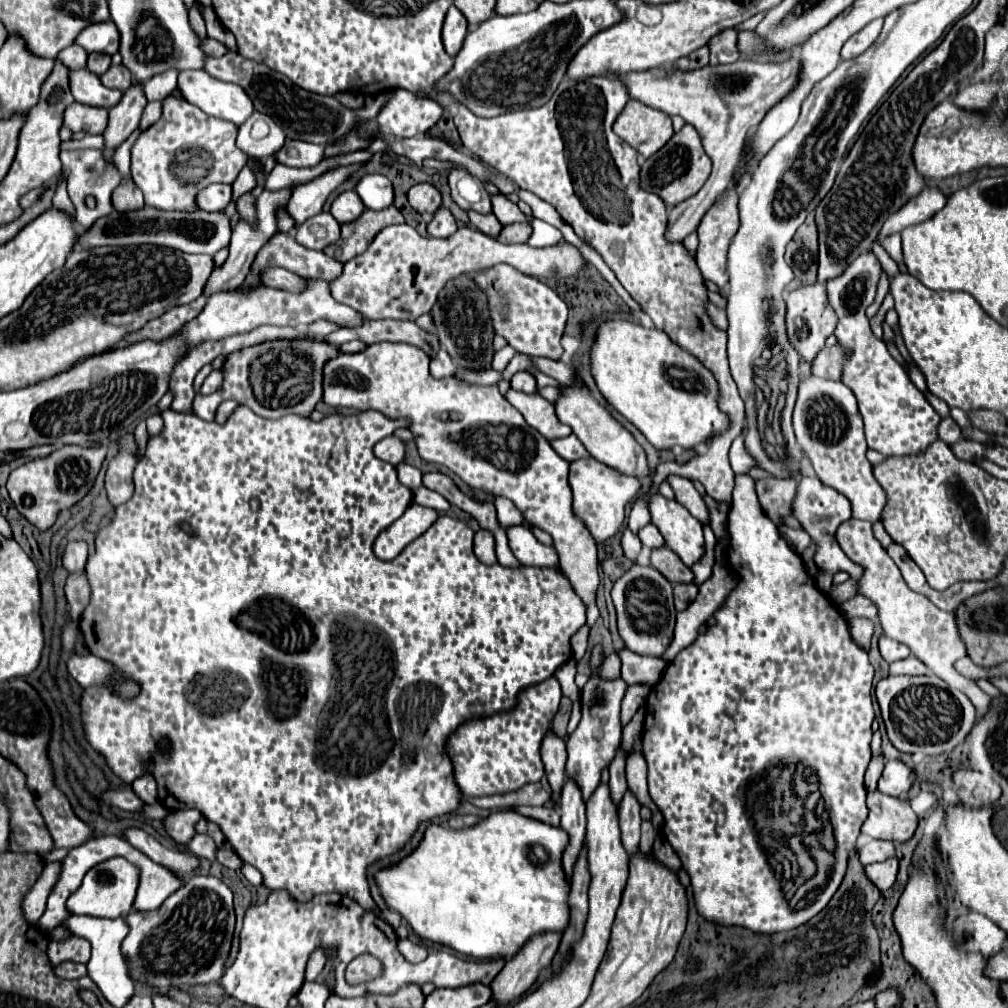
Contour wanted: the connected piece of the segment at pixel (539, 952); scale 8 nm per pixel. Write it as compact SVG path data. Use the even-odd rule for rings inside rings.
M559 932L533 936L533 940L529 940L529 944L525 944L525 948L521 948L517 956L513 956L513 960L507 960L505 968L491 984L493 998L499 1002L499 1006L511 1002L513 998L519 998L525 990L531 988L539 972L545 966L551 966L559 942L561 942Z

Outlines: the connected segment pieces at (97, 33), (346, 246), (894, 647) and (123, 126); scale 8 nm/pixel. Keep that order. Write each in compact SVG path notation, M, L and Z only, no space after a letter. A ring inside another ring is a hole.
M111 20L97 22L87 26L79 32L75 44L85 48L87 52L103 52L103 54L115 54L119 50L119 30Z
M393 204L381 212L365 210L357 220L341 224L341 238L337 240L337 244L327 246L323 252L339 262L347 262L353 256L365 252L371 240L377 236L377 232L381 232L385 226L403 222L405 222L403 214Z
M887 636L879 638L879 652L881 652L881 656L883 656L885 662L895 662L895 660L907 658L911 654L909 648L905 648L903 644L899 644L895 640L889 640Z
M135 84L123 94L121 102L109 110L109 124L103 132L103 156L109 162L113 162L113 152L123 144L123 140L127 140L137 130L145 104L147 100L143 96L143 88Z

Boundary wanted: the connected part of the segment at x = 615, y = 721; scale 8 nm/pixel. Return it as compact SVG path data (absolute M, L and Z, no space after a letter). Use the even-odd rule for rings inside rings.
M593 648L591 656L591 666L595 674L589 678L585 688L581 690L581 722L577 730L567 738L567 764L565 772L567 778L571 778L579 788L581 794L585 796L585 802L589 796L595 792L595 788L601 782L601 772L607 768L617 754L617 748L621 744L621 722L619 722L619 708L621 700L625 696L627 684L617 678L617 680L599 680L599 668L603 664L603 654L601 648Z

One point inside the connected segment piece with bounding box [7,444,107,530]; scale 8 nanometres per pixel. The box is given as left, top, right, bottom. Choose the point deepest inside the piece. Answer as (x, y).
(40, 488)

